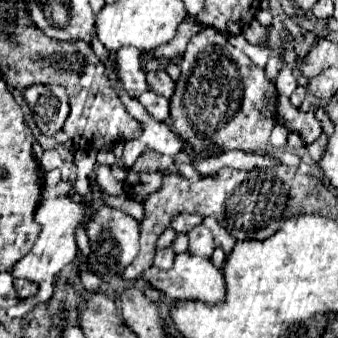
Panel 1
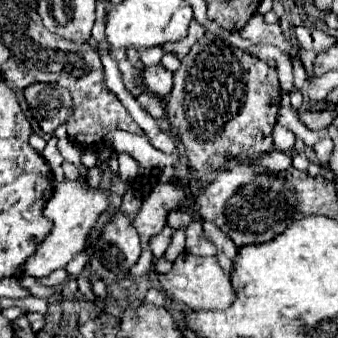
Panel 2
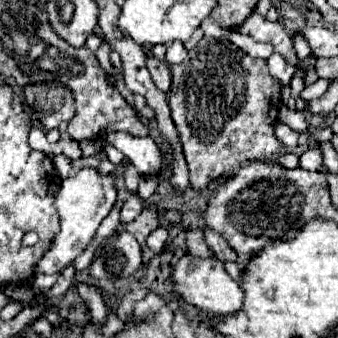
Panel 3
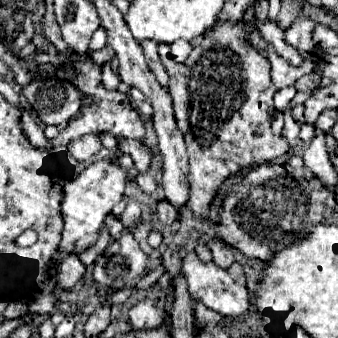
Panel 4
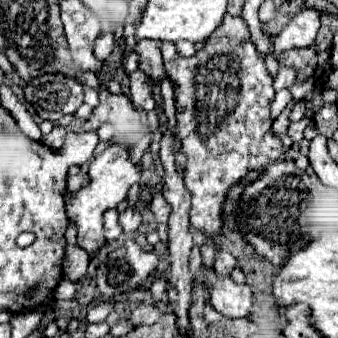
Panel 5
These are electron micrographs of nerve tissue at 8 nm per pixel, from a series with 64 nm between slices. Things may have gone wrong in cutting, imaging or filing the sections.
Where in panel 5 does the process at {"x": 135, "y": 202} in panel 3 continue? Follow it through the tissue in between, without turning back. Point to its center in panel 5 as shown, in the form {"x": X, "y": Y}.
{"x": 131, "y": 219}

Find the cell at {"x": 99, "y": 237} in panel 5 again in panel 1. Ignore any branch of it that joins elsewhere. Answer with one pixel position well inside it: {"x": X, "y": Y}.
{"x": 58, "y": 219}

